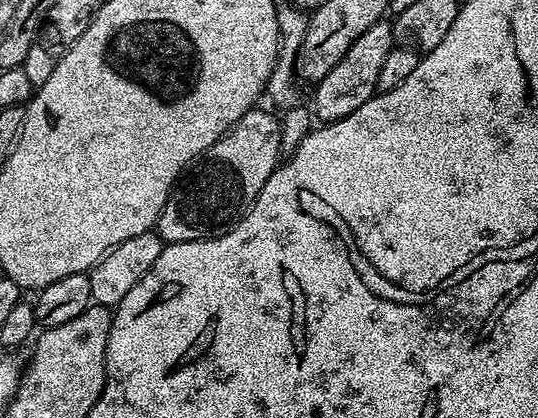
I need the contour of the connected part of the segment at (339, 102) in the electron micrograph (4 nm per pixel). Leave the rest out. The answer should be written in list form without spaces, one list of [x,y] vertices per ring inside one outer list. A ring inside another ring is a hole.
[[[383,18],[376,21],[352,46],[348,46],[348,54],[324,74],[324,78],[317,81],[314,92],[314,104],[312,112],[319,121],[329,122],[332,120],[343,120],[352,114],[352,110],[360,110],[364,102],[368,102],[378,92],[378,75],[384,67],[384,58],[396,47],[394,43],[394,26],[389,19]]]

